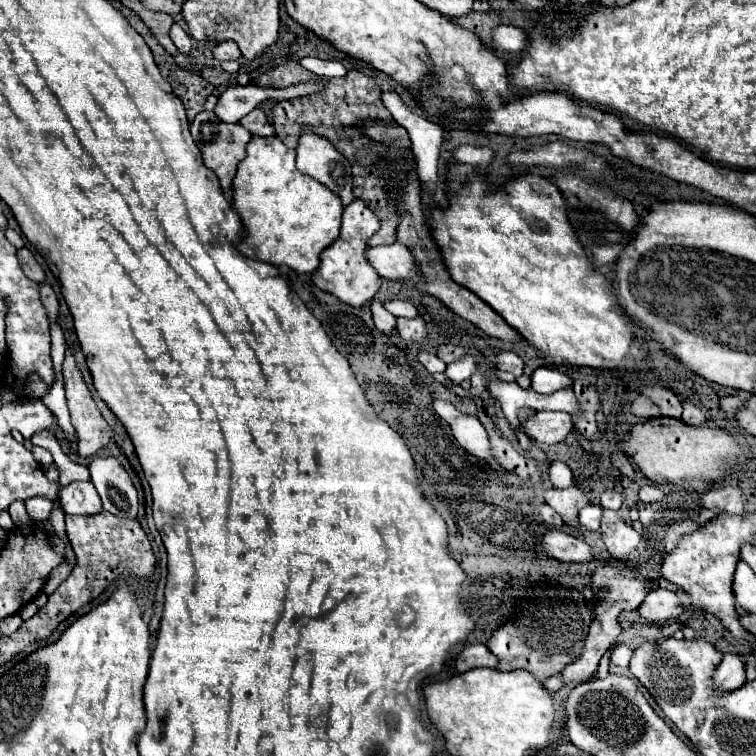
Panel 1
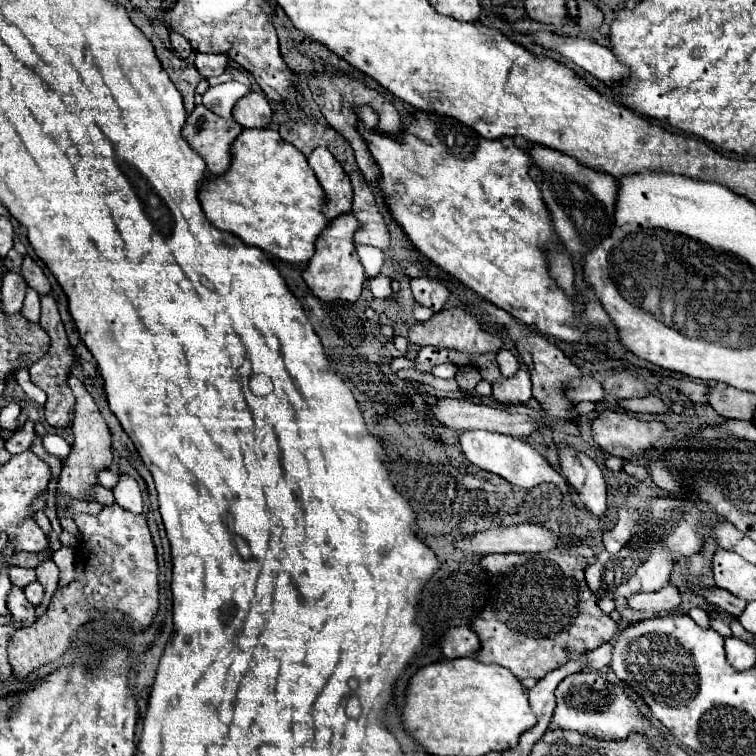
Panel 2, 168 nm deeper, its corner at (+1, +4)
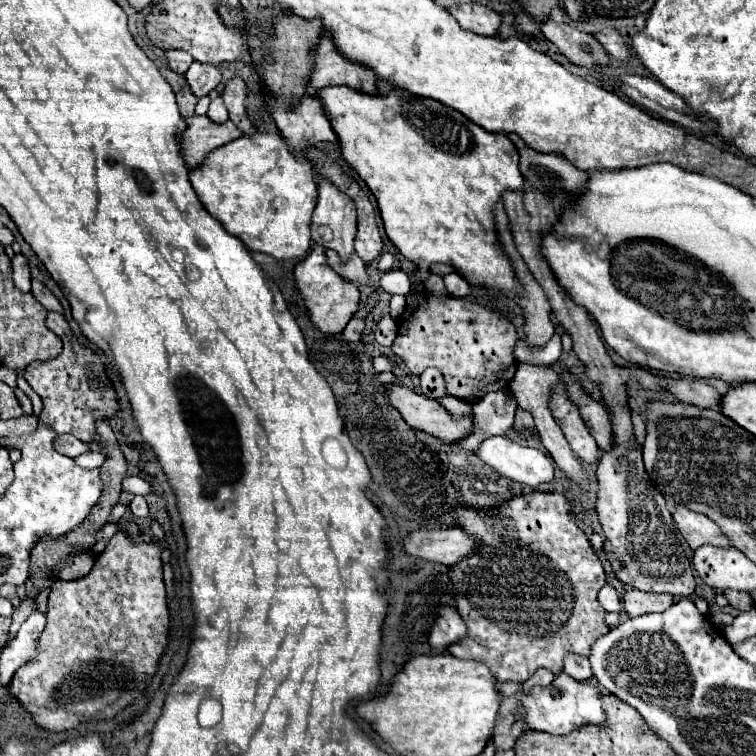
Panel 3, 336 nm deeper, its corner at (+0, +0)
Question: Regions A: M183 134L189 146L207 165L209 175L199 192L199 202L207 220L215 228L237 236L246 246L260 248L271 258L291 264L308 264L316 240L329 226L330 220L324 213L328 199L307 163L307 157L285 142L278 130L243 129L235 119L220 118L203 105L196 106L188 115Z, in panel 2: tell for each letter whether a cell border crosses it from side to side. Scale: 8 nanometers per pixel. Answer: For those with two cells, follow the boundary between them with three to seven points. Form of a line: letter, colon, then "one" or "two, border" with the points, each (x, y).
A: two, border (244, 129), (232, 142), (230, 165), (219, 175), (208, 175)

